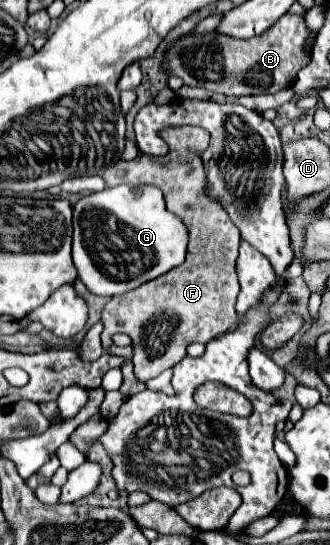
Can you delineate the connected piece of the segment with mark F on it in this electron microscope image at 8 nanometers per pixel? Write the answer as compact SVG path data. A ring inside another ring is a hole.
M197 126L169 128L163 132L163 138L167 138L171 146L167 156L141 154L131 162L121 160L103 172L107 182L119 180L133 186L159 186L165 196L167 210L179 216L189 230L187 258L181 266L141 284L135 292L111 298L101 314L103 330L119 330L131 336L135 376L141 382L147 382L163 370L179 364L187 356L187 346L191 342L207 344L233 328L239 320L235 310L239 294L239 282L235 276L239 230L223 206L207 194L207 174L199 160L199 152L209 144L207 130Z

